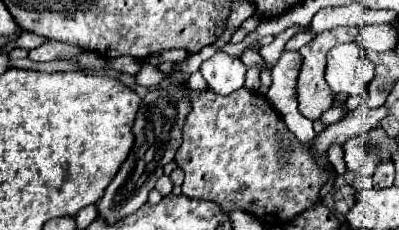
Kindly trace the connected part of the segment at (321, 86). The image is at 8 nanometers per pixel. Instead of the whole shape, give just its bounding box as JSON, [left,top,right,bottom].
[296,26,358,120]

